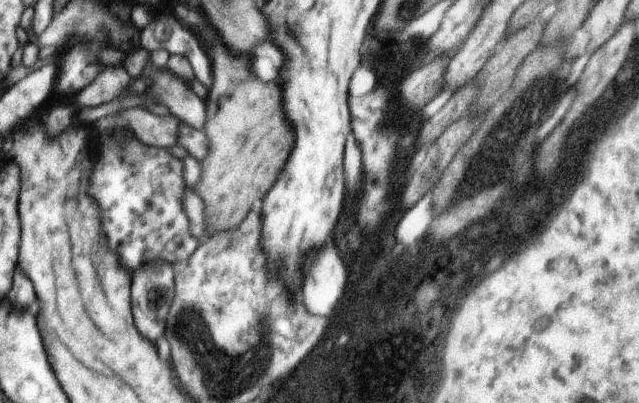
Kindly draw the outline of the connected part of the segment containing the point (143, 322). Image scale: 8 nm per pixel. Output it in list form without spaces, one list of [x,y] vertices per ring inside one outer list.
[[[155,261],[145,263],[145,267],[139,267],[133,273],[133,307],[137,307],[137,327],[157,343],[157,337],[163,333],[165,315],[169,311],[169,305],[173,301],[173,271],[169,263]]]

